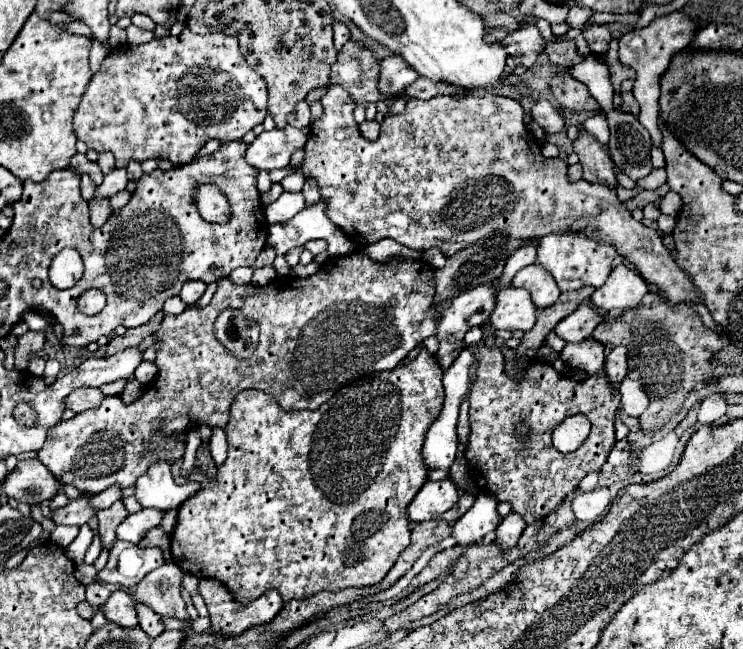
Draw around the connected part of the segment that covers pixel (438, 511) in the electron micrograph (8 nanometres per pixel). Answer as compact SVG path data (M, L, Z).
M444 478L440 482L426 482L420 492L414 496L414 500L408 504L406 514L410 522L422 522L440 518L446 510L450 510L456 500L460 498L458 488L450 478Z

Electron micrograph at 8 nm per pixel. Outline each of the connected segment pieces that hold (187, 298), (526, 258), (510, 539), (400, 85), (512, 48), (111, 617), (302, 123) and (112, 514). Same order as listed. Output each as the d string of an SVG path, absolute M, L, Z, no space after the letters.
M188 282L188 284L184 284L184 288L180 292L180 298L190 306L190 304L194 304L204 294L206 288L208 286L204 282Z
M529 244L516 250L507 260L499 278L493 281L492 286L498 293L511 285L516 273L522 268L534 264L537 254L537 244Z
M510 512L496 528L496 540L494 544L500 548L500 550L510 550L512 546L516 546L522 530L526 528L526 522L522 516L518 516L516 512Z
M390 56L380 62L380 76L378 76L378 90L388 100L396 100L404 94L404 90L416 82L418 74L408 68L400 56Z
M528 26L516 32L510 32L504 40L500 40L506 46L506 54L508 54L508 66L506 66L506 76L512 72L514 66L522 64L526 68L530 68L538 54L544 50L544 38L540 36L536 26Z
M116 590L110 594L110 598L100 608L108 622L114 622L122 628L136 628L138 616L136 616L136 604L132 596L124 590Z
M300 102L296 106L296 112L290 114L288 124L294 126L294 128L306 128L306 126L310 126L310 106L306 102Z
M122 500L114 502L109 508L99 510L96 514L98 518L98 534L104 550L110 550L114 540L116 540L116 529L118 525L128 516Z

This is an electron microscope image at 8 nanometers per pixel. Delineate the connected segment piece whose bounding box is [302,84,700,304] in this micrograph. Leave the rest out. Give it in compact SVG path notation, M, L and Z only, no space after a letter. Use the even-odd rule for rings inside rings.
M328 86L326 96L322 98L322 106L324 106L324 114L318 122L312 124L312 134L310 140L306 144L306 156L302 162L302 172L306 178L316 178L318 180L318 188L322 198L330 200L328 206L328 218L356 244L366 244L366 242L376 242L380 238L394 238L396 242L400 242L402 246L408 246L412 250L424 252L430 248L438 248L444 256L452 256L456 254L460 248L468 248L472 244L478 244L480 240L488 240L488 236L516 236L516 238L542 238L548 232L578 232L578 230L586 230L586 232L598 232L604 242L614 244L618 254L622 254L624 258L628 258L638 272L642 274L642 278L646 282L652 282L660 288L662 296L668 298L668 302L678 304L678 302L700 302L696 288L692 286L690 278L684 276L684 272L674 264L674 260L670 258L668 250L662 244L662 238L658 236L658 232L642 222L636 222L630 212L622 206L622 202L616 198L616 192L608 190L604 184L590 184L586 180L578 180L578 182L568 182L566 178L566 170L568 164L562 158L544 158L540 152L540 142L536 142L536 138L528 132L526 124L524 124L524 108L518 100L510 100L510 98L496 98L496 96L434 96L430 100L420 100L420 98L410 98L408 106L402 114L392 114L386 116L382 122L382 130L376 142L368 142L366 138L360 136L358 132L358 124L352 118L352 110L354 110L354 100L350 98L350 94L342 88L342 86Z

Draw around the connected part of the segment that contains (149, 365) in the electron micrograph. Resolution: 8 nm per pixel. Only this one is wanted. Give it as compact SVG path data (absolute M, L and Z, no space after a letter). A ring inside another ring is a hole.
M142 362L138 370L134 372L134 378L142 384L152 384L156 380L156 364L154 362Z

